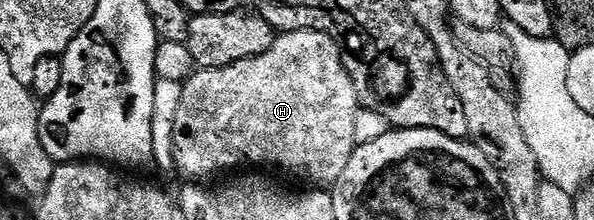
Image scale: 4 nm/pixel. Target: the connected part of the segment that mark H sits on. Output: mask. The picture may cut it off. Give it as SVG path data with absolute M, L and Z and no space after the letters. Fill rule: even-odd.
M285 31L275 36L275 43L269 49L265 49L265 53L261 53L257 57L249 57L245 61L237 61L233 65L225 65L224 67L209 67L206 69L196 70L195 74L187 78L187 82L182 84L183 92L181 93L180 108L177 109L176 125L173 129L172 145L174 147L174 166L179 169L180 173L187 178L187 181L207 181L203 179L211 179L218 171L231 171L234 167L280 167L283 171L288 171L291 175L296 175L299 179L304 179L304 184L314 185L319 189L330 188L341 177L341 173L345 173L345 165L349 165L349 157L353 157L353 153L356 149L355 134L357 133L357 113L361 109L360 91L354 87L353 81L350 79L349 73L345 69L345 65L342 64L342 50L335 39L331 36L326 36L325 33L315 31Z

